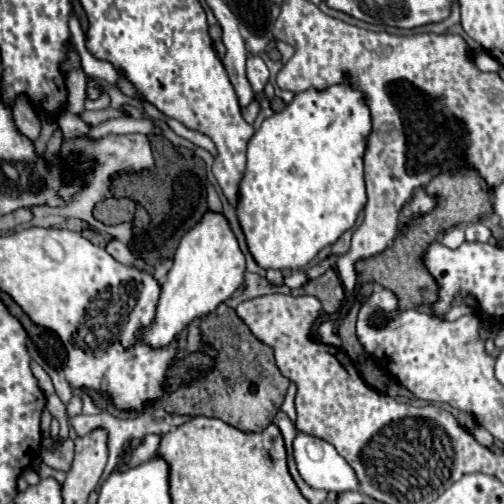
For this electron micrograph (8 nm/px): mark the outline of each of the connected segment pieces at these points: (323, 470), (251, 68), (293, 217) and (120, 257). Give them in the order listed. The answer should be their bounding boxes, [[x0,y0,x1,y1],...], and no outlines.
[[294,432,360,492],[248,54,270,94],[236,84,370,272],[106,240,136,266]]

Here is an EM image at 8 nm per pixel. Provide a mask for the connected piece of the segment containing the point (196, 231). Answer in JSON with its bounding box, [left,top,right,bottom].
[138,212,246,348]

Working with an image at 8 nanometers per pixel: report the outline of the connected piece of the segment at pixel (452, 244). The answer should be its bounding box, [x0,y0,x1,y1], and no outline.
[440,226,464,248]

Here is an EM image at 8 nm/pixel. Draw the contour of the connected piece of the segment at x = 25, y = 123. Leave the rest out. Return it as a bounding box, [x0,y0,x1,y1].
[14,94,40,142]

